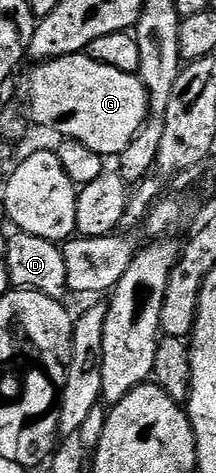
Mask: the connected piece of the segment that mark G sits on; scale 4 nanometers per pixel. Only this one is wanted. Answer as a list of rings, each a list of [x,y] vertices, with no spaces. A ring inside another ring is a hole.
[[[86,53],[77,55],[66,55],[60,59],[48,59],[35,65],[31,71],[31,76],[27,79],[27,99],[31,102],[31,115],[30,118],[40,123],[43,127],[52,127],[53,130],[59,134],[63,139],[76,139],[81,141],[81,145],[89,145],[89,149],[93,149],[93,153],[102,155],[104,157],[117,157],[125,149],[125,145],[129,145],[129,141],[133,141],[133,137],[141,129],[141,125],[148,117],[147,110],[147,90],[144,89],[143,83],[139,80],[138,74],[130,75],[121,69],[113,69],[113,65],[101,65],[101,61],[91,58]]]

